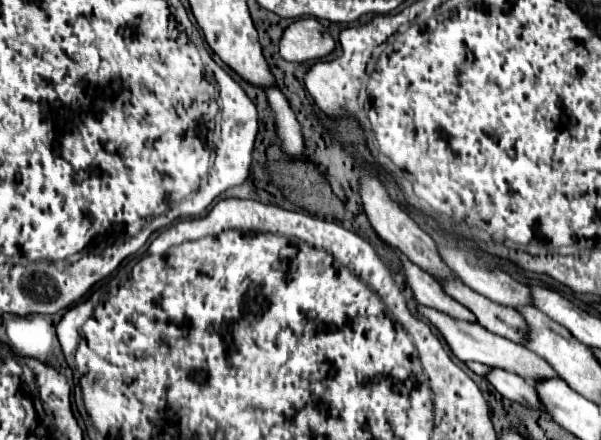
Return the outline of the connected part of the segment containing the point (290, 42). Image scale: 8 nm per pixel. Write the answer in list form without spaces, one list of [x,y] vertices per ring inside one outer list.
[[[316,18],[292,22],[280,38],[280,56],[288,62],[306,62],[328,56],[334,50],[334,40]]]

